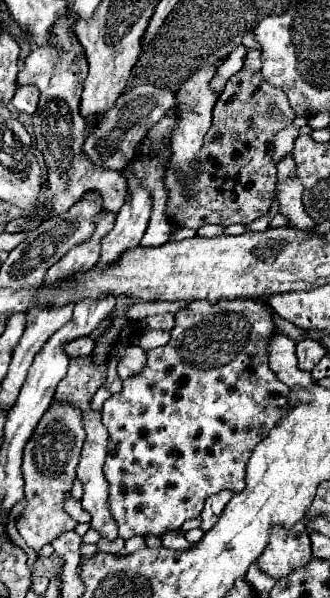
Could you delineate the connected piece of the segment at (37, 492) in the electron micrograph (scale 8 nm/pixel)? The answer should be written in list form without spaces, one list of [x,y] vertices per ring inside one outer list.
[[[51,402],[47,414],[43,414],[43,418],[39,420],[35,434],[27,440],[27,448],[23,448],[21,472],[25,478],[27,508],[17,522],[17,530],[33,550],[39,550],[61,532],[73,530],[77,526],[77,522],[71,520],[69,514],[63,510],[63,498],[67,496],[67,492],[71,492],[75,484],[75,468],[83,442],[83,412],[77,406],[69,406],[69,402]]]

